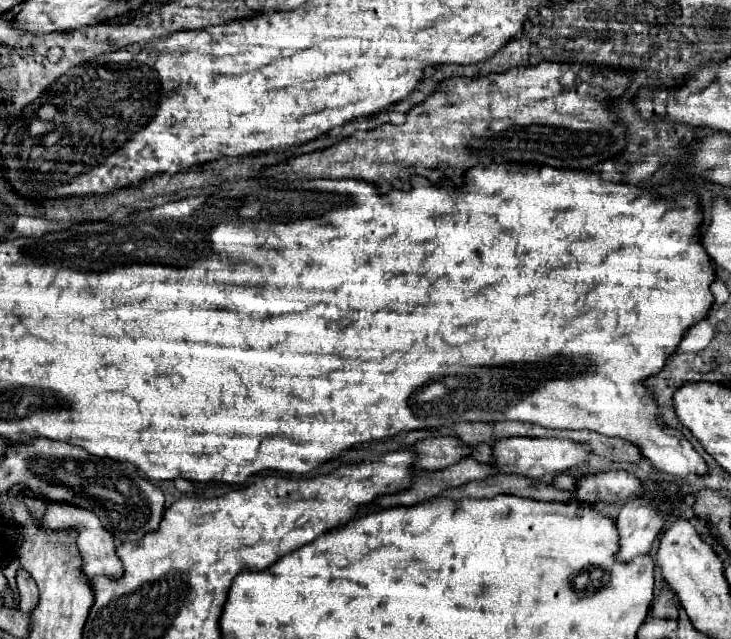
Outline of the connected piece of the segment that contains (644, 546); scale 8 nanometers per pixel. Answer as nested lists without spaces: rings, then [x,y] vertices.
[[[629,500],[623,504],[615,526],[621,546],[615,558],[619,562],[629,562],[637,556],[647,556],[651,552],[651,544],[659,536],[663,520],[659,520],[649,500]]]

